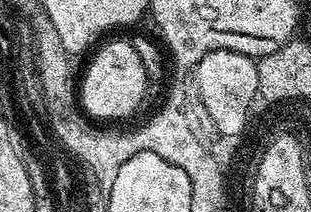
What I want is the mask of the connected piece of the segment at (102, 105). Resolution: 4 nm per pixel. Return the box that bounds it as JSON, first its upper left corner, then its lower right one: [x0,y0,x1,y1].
[80,40,148,121]

